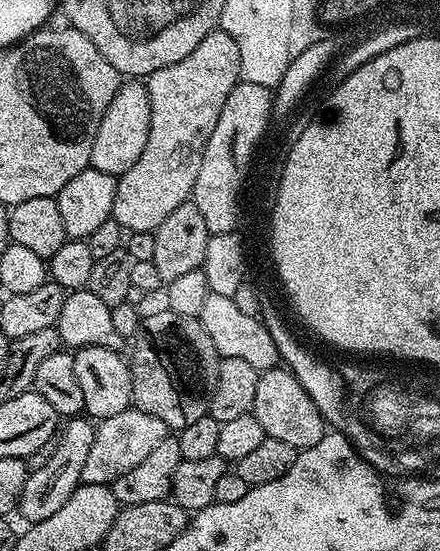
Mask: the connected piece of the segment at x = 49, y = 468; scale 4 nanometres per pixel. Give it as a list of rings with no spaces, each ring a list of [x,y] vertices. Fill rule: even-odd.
[[[71,418],[62,425],[61,439],[52,447],[51,457],[45,462],[45,466],[34,469],[28,475],[25,490],[19,499],[18,515],[23,515],[28,525],[50,518],[52,514],[57,514],[57,510],[61,510],[61,506],[65,506],[65,502],[69,502],[69,494],[73,494],[73,490],[81,483],[85,458],[92,449],[95,430],[96,425],[87,418]]]

